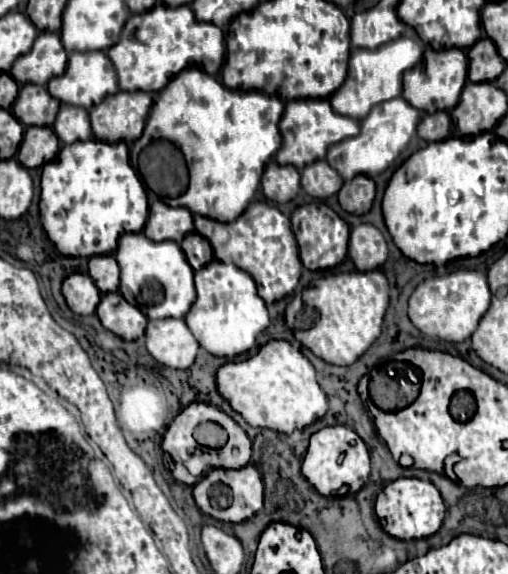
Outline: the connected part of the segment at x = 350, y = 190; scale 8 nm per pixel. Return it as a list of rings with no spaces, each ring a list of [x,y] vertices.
[[[358,176],[350,182],[344,182],[344,186],[338,192],[338,202],[342,210],[362,216],[372,208],[374,194],[374,180],[368,176]]]

